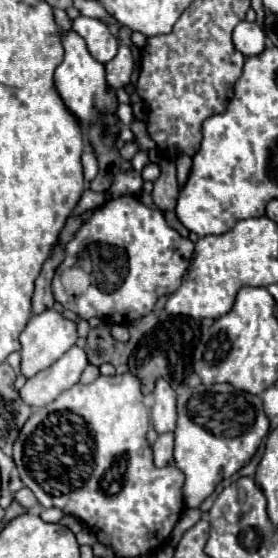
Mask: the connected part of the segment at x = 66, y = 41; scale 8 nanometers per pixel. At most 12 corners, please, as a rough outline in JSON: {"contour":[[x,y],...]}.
{"contour":[[62,31],[54,81],[80,121],[116,111],[104,65],[74,31]]}

